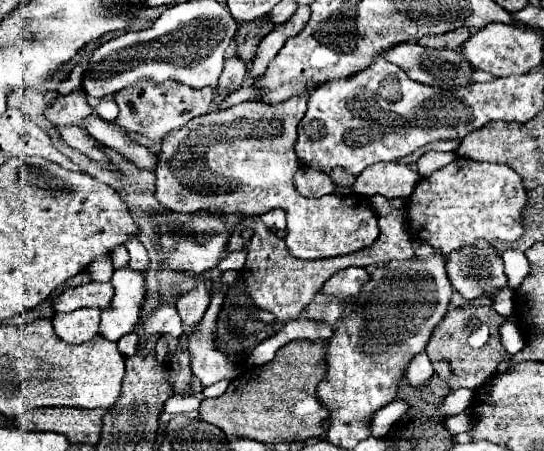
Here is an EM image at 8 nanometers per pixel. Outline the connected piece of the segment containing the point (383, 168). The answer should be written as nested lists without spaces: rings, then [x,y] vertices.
[[[385,162],[369,165],[351,185],[355,193],[379,193],[387,199],[407,199],[419,181],[417,171],[407,163]]]

